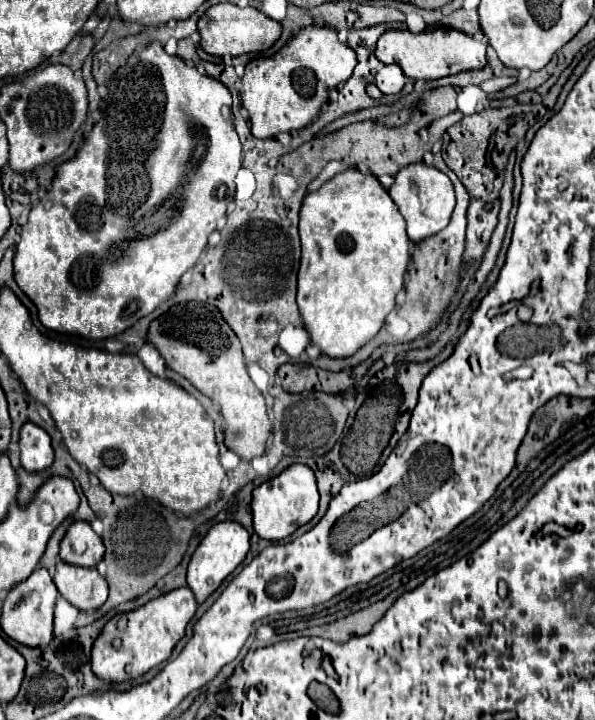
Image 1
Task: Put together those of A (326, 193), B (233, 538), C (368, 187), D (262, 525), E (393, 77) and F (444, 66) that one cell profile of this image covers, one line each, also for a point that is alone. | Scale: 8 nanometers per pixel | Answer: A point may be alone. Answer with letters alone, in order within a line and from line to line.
A C
B
D
E
F

